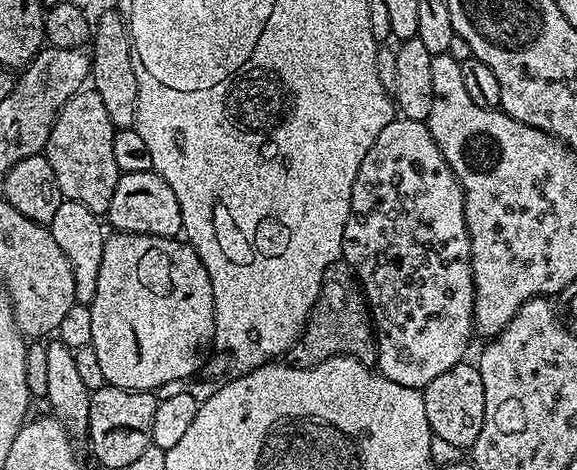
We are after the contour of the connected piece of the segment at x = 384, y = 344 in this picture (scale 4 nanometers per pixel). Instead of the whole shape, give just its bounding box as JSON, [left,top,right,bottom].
[342,118,474,390]

